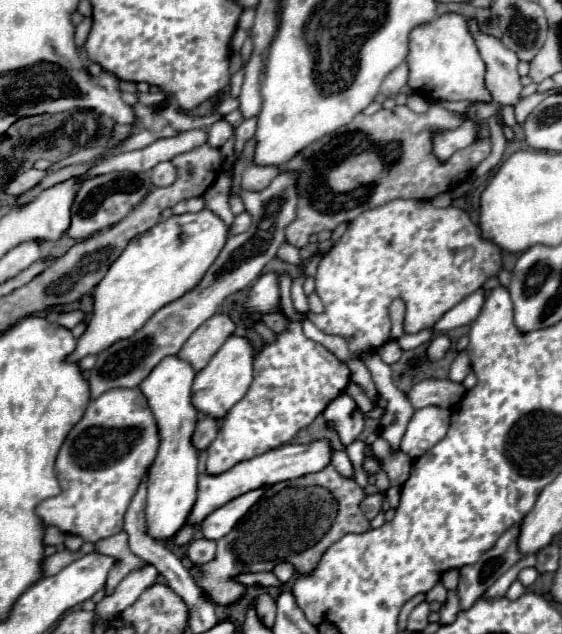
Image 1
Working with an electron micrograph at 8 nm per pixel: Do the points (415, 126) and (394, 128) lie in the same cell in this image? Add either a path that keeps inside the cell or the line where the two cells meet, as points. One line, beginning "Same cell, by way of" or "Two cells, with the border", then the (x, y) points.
Same cell, by way of (405, 126)

